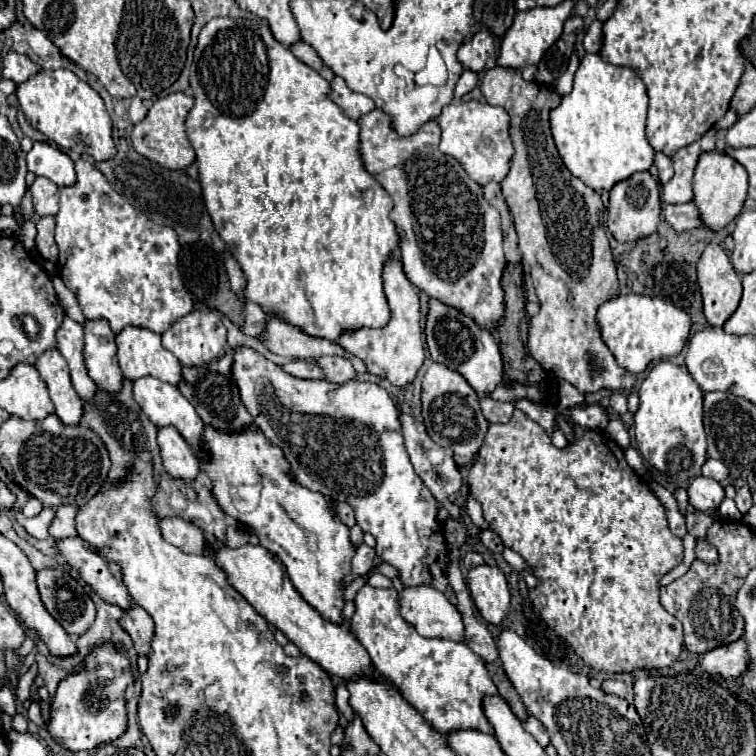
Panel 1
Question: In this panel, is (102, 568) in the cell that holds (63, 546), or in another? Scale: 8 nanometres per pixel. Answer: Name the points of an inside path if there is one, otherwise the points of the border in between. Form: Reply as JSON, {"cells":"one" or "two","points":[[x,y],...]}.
{"cells":"one","points":[[84,555]]}

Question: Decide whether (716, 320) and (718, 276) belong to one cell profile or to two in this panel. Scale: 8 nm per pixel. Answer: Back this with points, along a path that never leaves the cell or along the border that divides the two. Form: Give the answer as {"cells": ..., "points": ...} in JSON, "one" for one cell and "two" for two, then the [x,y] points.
{"cells":"one","points":[[718,320]]}

